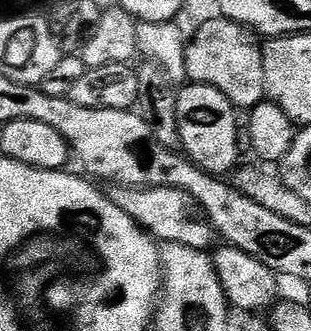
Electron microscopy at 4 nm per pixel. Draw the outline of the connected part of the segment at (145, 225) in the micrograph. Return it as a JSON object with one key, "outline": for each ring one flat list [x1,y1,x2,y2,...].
{"outline":[[114,186,109,191,109,196,116,204,116,208,128,212,128,216,132,216,132,220,136,220,136,224,159,244,175,242,184,248,209,251,210,245,216,242,214,229,210,227,193,200,182,190,176,188,137,190,135,186]]}

